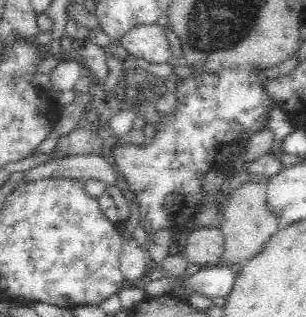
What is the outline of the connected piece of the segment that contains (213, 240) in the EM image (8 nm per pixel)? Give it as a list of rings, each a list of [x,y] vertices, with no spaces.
[[[217,224],[197,227],[186,241],[184,257],[200,267],[220,265],[224,245],[224,233]]]

